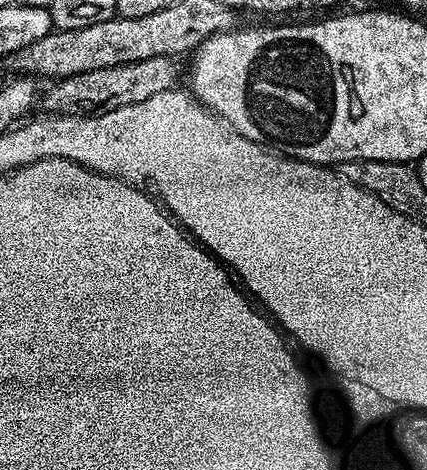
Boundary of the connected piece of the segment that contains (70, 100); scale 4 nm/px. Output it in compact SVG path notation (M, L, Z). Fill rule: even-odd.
M169 56L161 58L145 58L145 62L133 62L121 66L109 66L105 70L93 70L85 74L69 76L56 83L41 96L43 112L56 116L100 116L106 112L117 110L121 106L133 106L153 98L155 94L172 91L175 84L176 61Z

